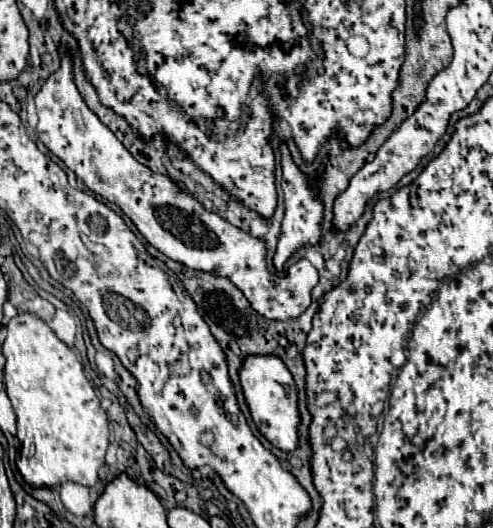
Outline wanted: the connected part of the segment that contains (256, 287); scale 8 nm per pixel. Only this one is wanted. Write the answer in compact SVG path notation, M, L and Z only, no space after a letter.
M62 55L62 65L48 77L36 95L38 139L76 173L84 185L118 205L132 219L144 239L166 257L232 281L250 301L252 309L266 319L298 317L310 305L310 291L318 283L318 269L302 257L286 273L272 273L266 265L266 243L234 227L226 219L208 211L198 199L182 191L168 175L150 171L138 163L118 137L88 109L72 79L72 61Z

